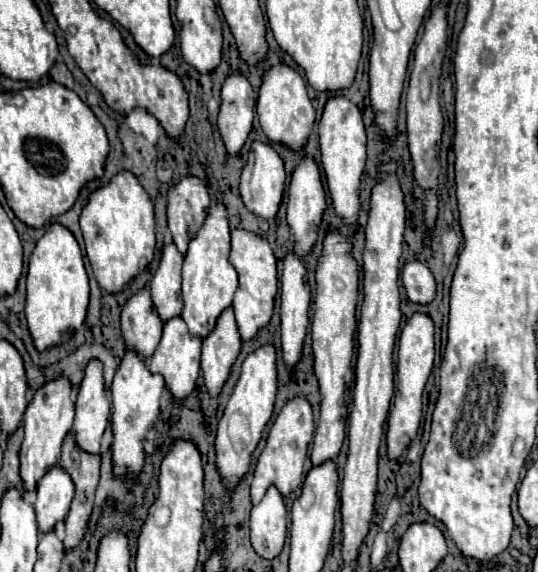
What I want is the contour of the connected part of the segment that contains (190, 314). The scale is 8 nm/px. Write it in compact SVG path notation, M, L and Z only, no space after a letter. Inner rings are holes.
M214 206L208 210L204 226L198 230L196 238L190 240L184 268L182 268L182 300L184 312L182 320L186 320L190 332L198 338L206 338L218 320L218 316L232 304L234 292L238 288L238 276L234 266L228 262L230 252L230 228L224 206Z

